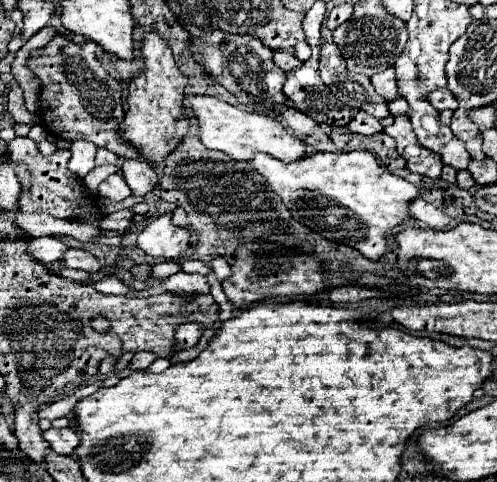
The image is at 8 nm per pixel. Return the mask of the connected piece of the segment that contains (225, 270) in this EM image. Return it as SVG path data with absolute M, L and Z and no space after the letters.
M216 256L216 258L210 262L210 266L212 266L212 272L218 276L218 280L226 280L226 278L230 276L230 264L226 262L226 258Z

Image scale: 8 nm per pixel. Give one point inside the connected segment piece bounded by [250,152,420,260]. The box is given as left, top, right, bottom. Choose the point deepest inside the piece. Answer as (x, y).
(348, 197)

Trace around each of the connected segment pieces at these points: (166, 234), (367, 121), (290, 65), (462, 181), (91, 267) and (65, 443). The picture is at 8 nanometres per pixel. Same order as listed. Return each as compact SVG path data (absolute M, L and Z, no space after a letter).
M162 214L146 224L138 236L138 246L150 256L174 260L190 246L190 230L184 226L174 226L172 216Z
M356 112L354 118L352 118L350 124L348 124L348 130L350 130L350 132L364 134L364 136L370 136L370 134L380 132L380 130L382 130L382 124L380 124L374 116L370 116L370 114L366 114L366 112Z
M274 52L274 64L278 68L282 68L284 72L290 72L290 70L298 68L302 62L292 52Z
M461 170L457 172L456 184L464 190L472 190L476 186L472 174L468 170Z
M70 248L66 250L66 254L62 256L62 260L66 262L68 268L78 268L78 270L86 270L90 274L94 274L101 269L99 261L90 252L86 250L78 250L78 248Z
M50 428L50 430L44 430L42 436L44 436L46 442L50 442L54 452L64 454L64 456L74 454L76 444L80 444L80 438L78 438L76 430L72 430L72 428L60 428L60 430L58 428Z

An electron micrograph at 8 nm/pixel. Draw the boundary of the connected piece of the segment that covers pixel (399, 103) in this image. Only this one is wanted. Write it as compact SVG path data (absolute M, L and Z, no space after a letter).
M400 96L400 98L396 98L396 100L392 100L390 104L388 104L388 108L390 108L390 114L392 116L398 116L398 114L410 114L410 108L408 108L408 102Z

